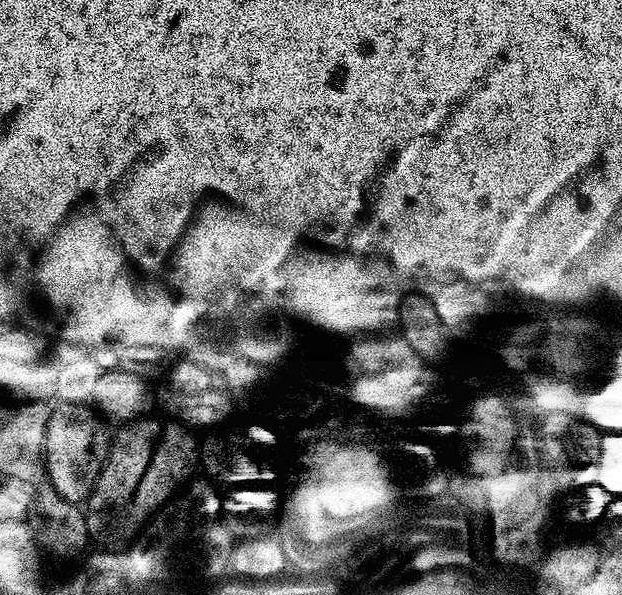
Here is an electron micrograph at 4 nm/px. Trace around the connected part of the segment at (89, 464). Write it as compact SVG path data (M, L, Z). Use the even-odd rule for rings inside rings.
M58 404L54 408L47 423L47 431L43 438L43 468L49 474L49 482L53 489L65 501L81 503L93 491L105 459L111 448L110 434L105 434L102 418L88 404ZM90 409L90 410L89 410Z

